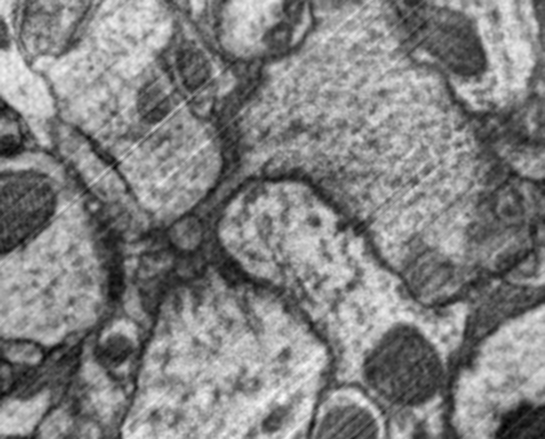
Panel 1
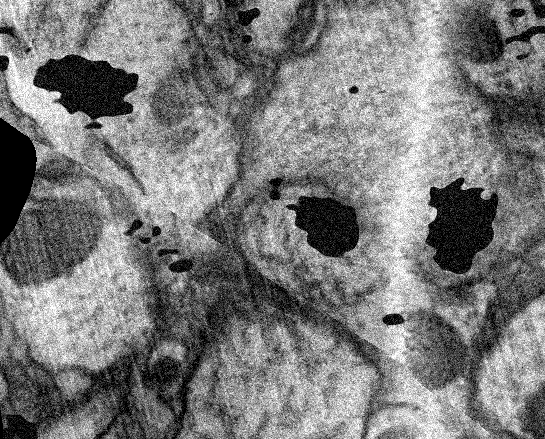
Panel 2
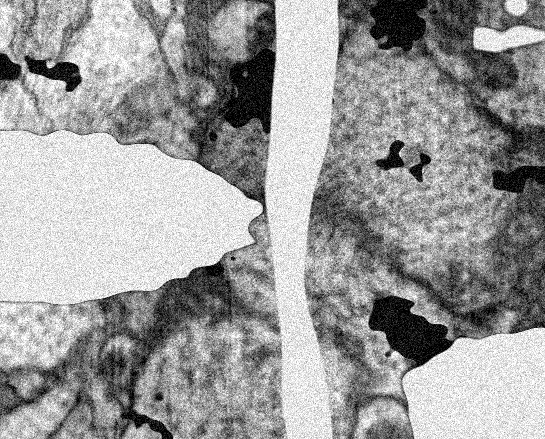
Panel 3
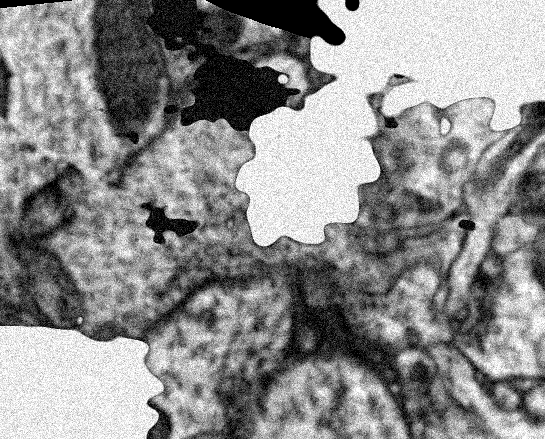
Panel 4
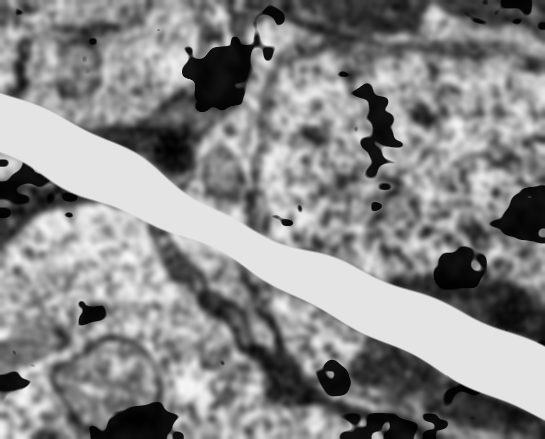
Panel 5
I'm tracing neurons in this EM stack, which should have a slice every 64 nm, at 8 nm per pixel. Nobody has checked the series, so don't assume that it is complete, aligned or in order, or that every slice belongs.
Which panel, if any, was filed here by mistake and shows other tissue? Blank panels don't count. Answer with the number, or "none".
5

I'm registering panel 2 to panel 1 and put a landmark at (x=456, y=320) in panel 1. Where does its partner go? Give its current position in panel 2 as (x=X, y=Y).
(x=477, y=302)

